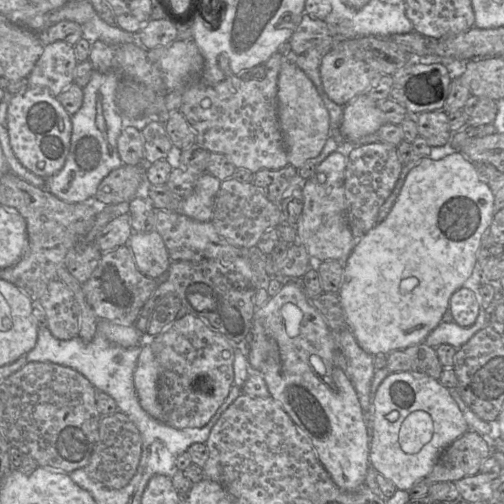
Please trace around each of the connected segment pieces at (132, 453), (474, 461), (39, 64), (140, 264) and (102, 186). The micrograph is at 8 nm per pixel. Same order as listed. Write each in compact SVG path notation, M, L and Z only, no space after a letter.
M119 410L109 416L103 416L99 422L98 439L90 456L89 463L83 468L96 483L108 489L121 489L133 478L137 471L142 452L141 436L136 425Z
M467 431L443 452L427 479L430 483L456 482L474 476L491 455L492 448L485 439L478 433Z
M63 41L45 43L28 82L31 87L47 88L57 97L74 83L77 63L74 46Z
M155 230L132 232L126 243L138 270L145 276L157 279L168 271L172 262L160 234Z
M146 163L123 164L112 170L99 184L95 198L104 204L129 203L144 178Z

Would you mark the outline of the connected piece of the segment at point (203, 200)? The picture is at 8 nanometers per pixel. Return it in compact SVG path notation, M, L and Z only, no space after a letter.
M203 172L194 187L193 192L182 198L180 213L200 222L211 221L213 206L221 181L208 172Z

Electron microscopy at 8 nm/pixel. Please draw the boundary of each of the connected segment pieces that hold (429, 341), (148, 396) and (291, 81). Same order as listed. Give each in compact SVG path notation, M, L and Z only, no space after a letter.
M481 308L476 322L471 327L460 327L455 321L451 323L441 322L429 333L424 343L432 348L436 348L441 344L448 344L458 350L486 325L487 312Z
M148 343L142 345L133 378L141 407L151 417L163 422L163 411L158 400L159 366Z
M293 60L285 61L279 73L278 118L289 165L296 169L300 169L308 160L316 158L321 153L327 139L331 135L330 116L322 97L313 82Z

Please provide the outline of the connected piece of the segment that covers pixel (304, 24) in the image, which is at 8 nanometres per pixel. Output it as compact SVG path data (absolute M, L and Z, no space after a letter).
M304 13L289 42L294 55L299 56L326 40L328 36L329 25L324 20Z

